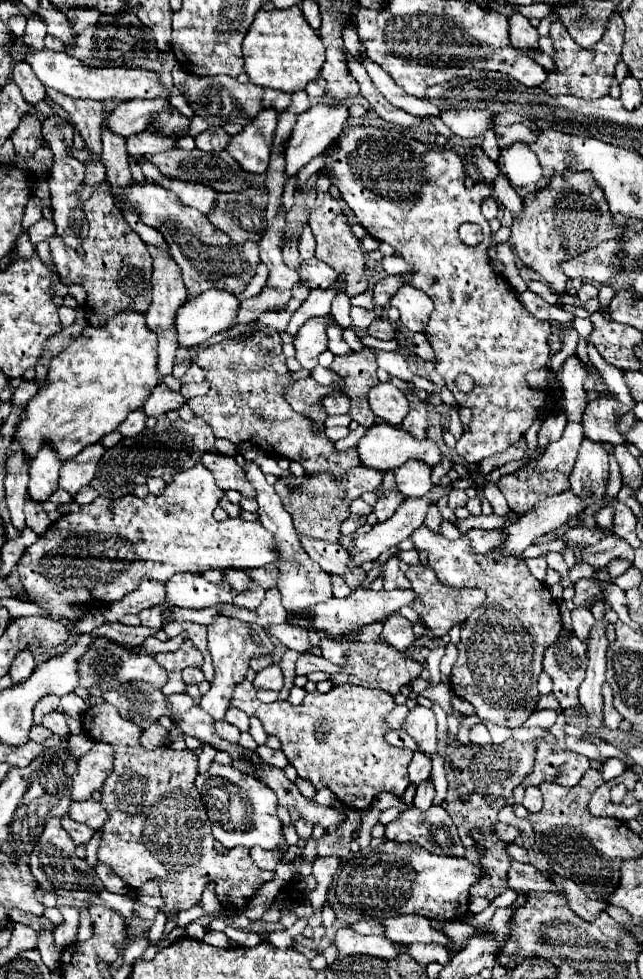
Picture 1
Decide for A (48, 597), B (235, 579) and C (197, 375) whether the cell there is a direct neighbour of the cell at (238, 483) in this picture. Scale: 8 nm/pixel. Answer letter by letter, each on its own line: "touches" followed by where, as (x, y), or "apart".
A: touches (212, 475)
B: apart
C: apart

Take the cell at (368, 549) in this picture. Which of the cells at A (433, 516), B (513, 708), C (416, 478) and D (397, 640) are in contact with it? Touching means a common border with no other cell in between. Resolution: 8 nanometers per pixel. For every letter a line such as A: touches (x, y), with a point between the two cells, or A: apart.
A: touches (427, 510)
B: touches (415, 529)
C: touches (418, 497)
D: apart

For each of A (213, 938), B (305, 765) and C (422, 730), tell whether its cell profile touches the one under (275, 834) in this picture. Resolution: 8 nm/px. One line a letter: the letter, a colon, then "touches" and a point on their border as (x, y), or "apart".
A: apart
B: apart
C: apart

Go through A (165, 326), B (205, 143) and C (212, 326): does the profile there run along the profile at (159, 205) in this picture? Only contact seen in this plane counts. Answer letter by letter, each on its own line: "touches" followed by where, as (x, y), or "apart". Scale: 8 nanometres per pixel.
A: touches (180, 275)
B: apart
C: touches (212, 288)

